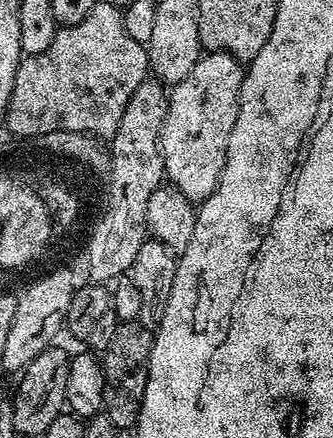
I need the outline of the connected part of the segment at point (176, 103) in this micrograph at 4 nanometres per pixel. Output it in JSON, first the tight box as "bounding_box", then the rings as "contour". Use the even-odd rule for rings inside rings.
{"bounding_box":[161,52,245,202],"contour":[[[209,52],[202,55],[191,70],[191,74],[187,74],[187,78],[183,78],[178,84],[172,85],[168,93],[169,109],[161,131],[161,157],[168,183],[178,188],[189,200],[194,202],[206,200],[221,180],[221,172],[225,169],[227,142],[235,126],[237,107],[241,105],[244,77],[245,68],[242,61],[226,52]]]}

